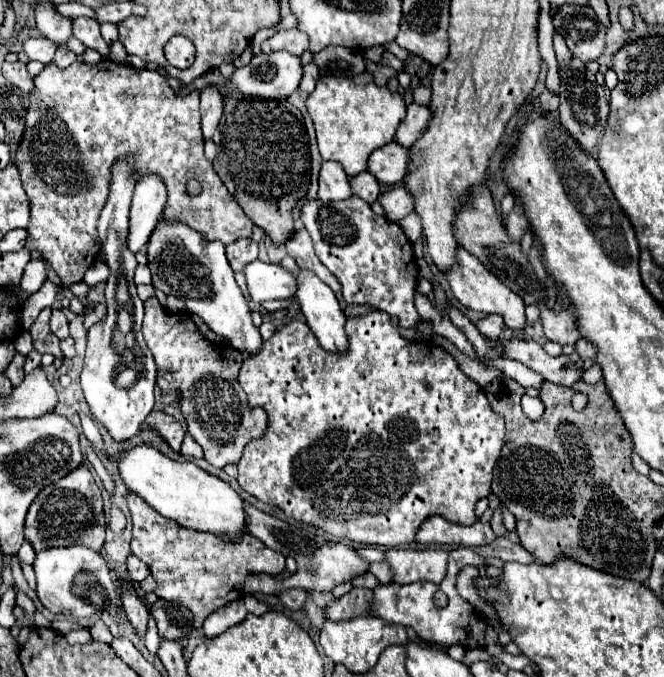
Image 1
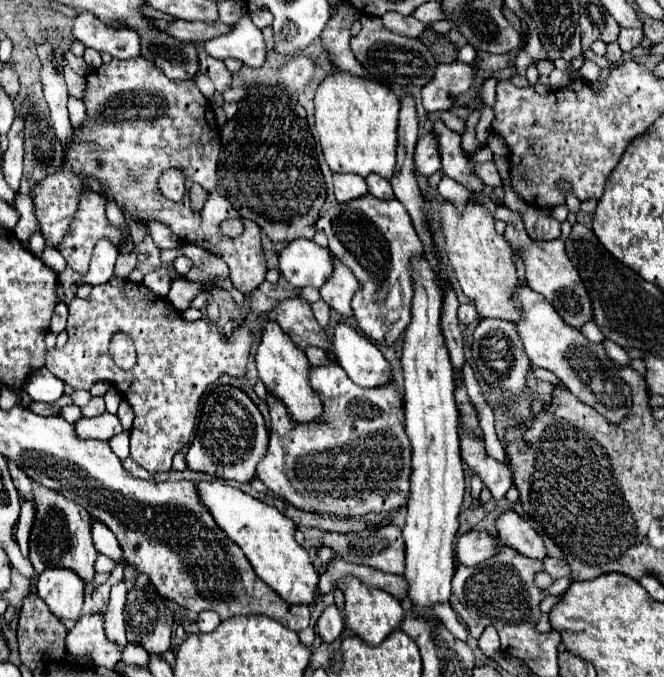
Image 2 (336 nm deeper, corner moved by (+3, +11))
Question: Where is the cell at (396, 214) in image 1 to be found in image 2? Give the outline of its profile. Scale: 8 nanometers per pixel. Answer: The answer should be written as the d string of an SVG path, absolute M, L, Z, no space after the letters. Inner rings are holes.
M425 134L415 148L415 170L421 176L431 176L439 170L439 152L435 148L435 140L431 140L431 134Z

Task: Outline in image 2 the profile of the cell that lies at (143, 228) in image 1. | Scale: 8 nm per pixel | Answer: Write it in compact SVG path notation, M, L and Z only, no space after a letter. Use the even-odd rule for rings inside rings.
M99 240L99 244L93 250L89 272L83 276L83 282L91 286L109 282L113 276L113 266L117 256L119 256L117 246L111 240Z

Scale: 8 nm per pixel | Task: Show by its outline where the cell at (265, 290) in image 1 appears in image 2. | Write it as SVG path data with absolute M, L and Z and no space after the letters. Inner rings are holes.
M293 240L279 254L279 272L295 288L321 288L331 276L331 252L313 240Z

